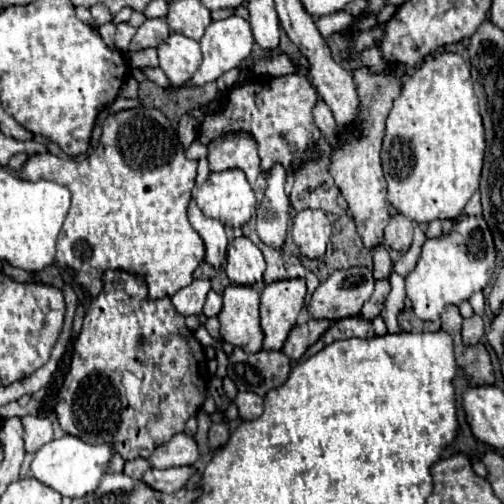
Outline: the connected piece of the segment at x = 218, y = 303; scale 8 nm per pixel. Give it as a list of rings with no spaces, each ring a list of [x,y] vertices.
[[[209,290],[207,298],[205,298],[205,306],[203,306],[203,314],[205,316],[217,316],[221,312],[223,306],[223,298],[221,294],[217,294],[215,290]]]

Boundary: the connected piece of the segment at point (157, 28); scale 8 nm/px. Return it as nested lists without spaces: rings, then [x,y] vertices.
[[[153,18],[153,20],[145,20],[141,28],[137,28],[137,34],[133,36],[133,40],[129,42],[131,52],[137,50],[145,50],[145,48],[157,48],[159,42],[163,42],[169,36],[169,26],[163,18]]]

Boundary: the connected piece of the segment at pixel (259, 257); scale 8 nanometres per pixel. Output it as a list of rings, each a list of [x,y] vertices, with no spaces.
[[[247,236],[235,238],[227,246],[225,272],[233,284],[243,284],[243,286],[259,284],[265,272],[265,258],[261,250]]]

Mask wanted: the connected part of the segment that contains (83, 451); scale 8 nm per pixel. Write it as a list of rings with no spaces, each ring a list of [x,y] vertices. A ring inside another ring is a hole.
[[[67,434],[63,438],[47,442],[35,454],[35,460],[31,464],[31,476],[57,490],[61,496],[81,498],[99,486],[101,478],[107,474],[109,460],[113,454],[115,454],[115,444],[87,444],[77,436]]]

